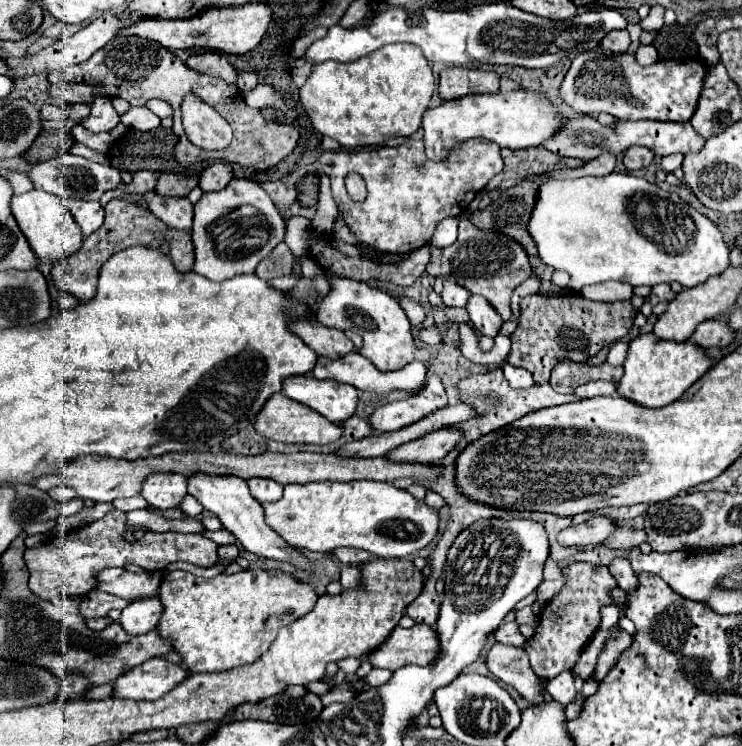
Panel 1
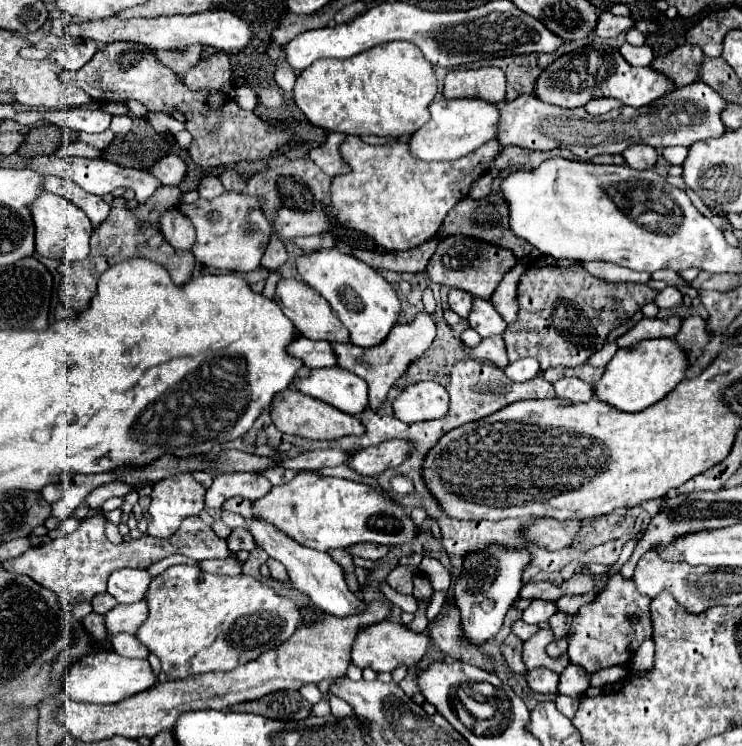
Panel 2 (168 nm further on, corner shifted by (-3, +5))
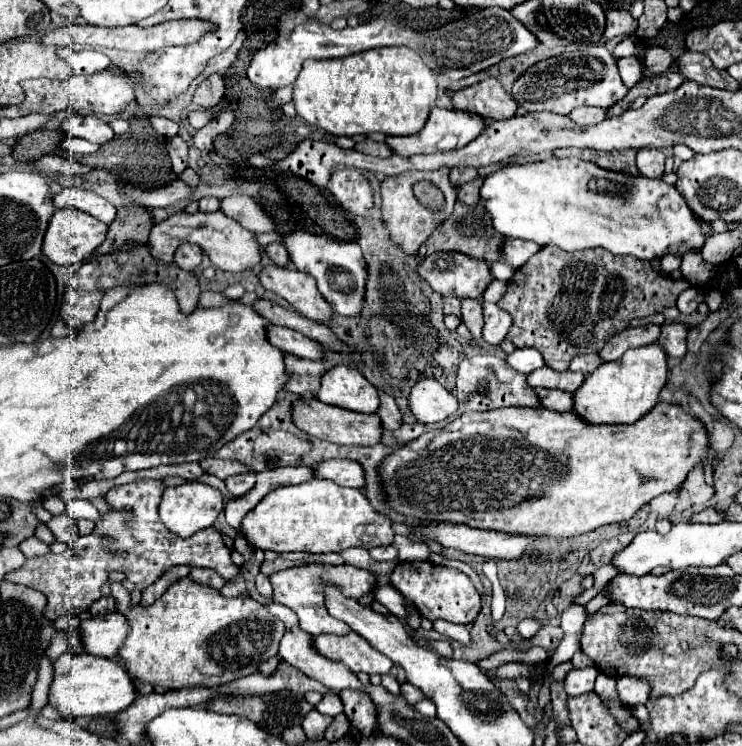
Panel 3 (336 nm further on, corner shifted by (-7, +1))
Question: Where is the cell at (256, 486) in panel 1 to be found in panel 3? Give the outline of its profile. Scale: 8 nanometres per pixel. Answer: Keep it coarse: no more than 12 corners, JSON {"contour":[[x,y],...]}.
{"contour":[[239,473],[225,479],[231,495],[239,497],[255,485],[255,473]]}

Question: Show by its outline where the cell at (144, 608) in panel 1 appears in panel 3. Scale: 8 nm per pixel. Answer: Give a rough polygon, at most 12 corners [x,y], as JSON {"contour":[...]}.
{"contour":[[119,613],[81,621],[85,653],[117,657],[127,635]]}

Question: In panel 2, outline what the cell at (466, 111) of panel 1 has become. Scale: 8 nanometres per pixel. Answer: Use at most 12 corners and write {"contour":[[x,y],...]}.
{"contour":[[441,99],[409,141],[423,161],[455,161],[495,139],[499,107]]}

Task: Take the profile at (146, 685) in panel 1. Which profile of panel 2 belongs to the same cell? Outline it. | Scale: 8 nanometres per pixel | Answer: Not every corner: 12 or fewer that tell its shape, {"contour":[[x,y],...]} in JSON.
{"contour":[[115,651],[87,655],[69,669],[65,695],[117,703],[151,689],[147,659]]}

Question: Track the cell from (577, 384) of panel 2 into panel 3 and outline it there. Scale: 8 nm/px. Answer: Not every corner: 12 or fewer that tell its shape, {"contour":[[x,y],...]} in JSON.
{"contour":[[535,389],[539,407],[569,411],[571,393]]}

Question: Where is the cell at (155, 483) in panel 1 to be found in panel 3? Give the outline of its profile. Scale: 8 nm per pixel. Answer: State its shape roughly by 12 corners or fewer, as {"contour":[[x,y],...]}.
{"contour":[[205,483],[167,487],[161,523],[179,537],[207,529],[223,493]]}

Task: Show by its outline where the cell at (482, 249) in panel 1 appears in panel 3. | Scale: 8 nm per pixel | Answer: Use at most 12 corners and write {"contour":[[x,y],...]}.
{"contour":[[437,251],[417,273],[445,297],[477,299],[489,263]]}

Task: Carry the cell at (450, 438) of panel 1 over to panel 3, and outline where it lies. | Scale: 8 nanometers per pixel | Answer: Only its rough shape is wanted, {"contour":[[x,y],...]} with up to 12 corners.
{"contour":[[329,459],[315,467],[317,479],[363,487],[363,469],[349,459]]}

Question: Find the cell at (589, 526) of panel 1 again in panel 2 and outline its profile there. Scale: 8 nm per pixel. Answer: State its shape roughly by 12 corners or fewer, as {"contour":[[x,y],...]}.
{"contour":[[537,519],[525,531],[547,551],[573,543],[583,521]]}

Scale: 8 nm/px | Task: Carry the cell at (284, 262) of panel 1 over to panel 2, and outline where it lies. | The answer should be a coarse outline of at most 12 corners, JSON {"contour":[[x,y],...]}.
{"contour":[[273,237],[261,267],[279,269],[287,261],[285,243]]}

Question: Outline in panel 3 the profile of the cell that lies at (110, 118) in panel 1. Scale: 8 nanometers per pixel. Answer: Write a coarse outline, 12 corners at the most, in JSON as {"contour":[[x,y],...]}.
{"contour":[[69,115],[60,129],[105,145],[115,137],[113,129],[95,115]]}

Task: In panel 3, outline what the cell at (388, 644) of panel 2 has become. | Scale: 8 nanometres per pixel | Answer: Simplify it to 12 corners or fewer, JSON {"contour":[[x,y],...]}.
{"contour":[[359,633],[315,635],[325,659],[353,673],[391,671],[393,663]]}

